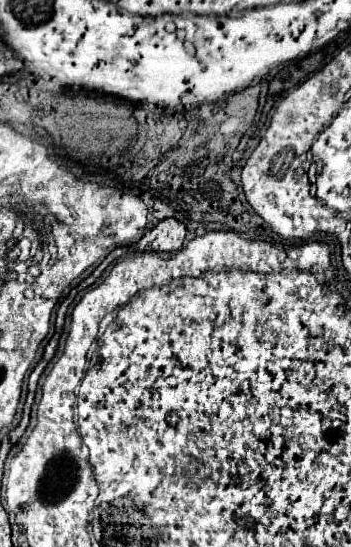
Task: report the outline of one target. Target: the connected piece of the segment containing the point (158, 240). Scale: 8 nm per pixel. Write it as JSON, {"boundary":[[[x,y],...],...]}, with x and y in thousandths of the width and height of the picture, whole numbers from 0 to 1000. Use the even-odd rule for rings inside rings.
{"boundary":[[[473,399],[444,417],[422,420],[399,442],[376,448],[387,459],[490,461],[513,457],[530,431],[530,413],[501,399]],[[393,455],[393,457],[390,457]]]}

